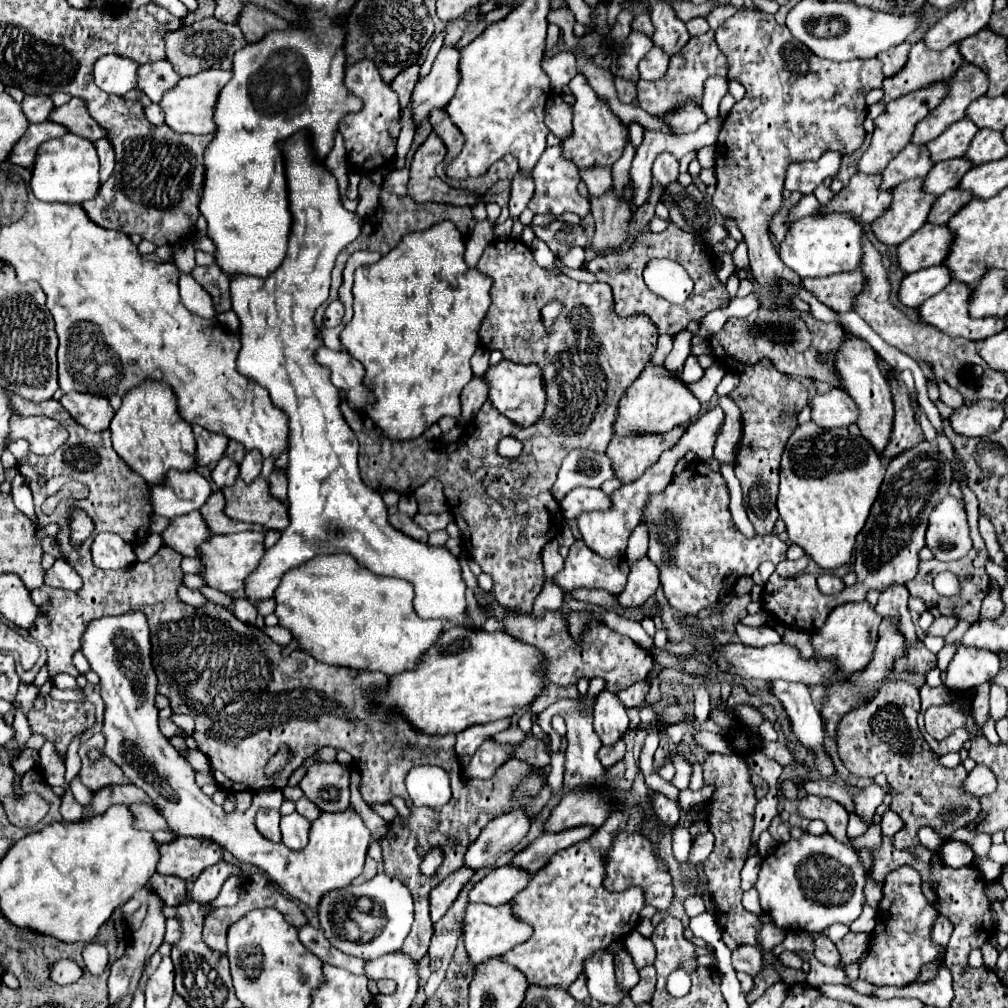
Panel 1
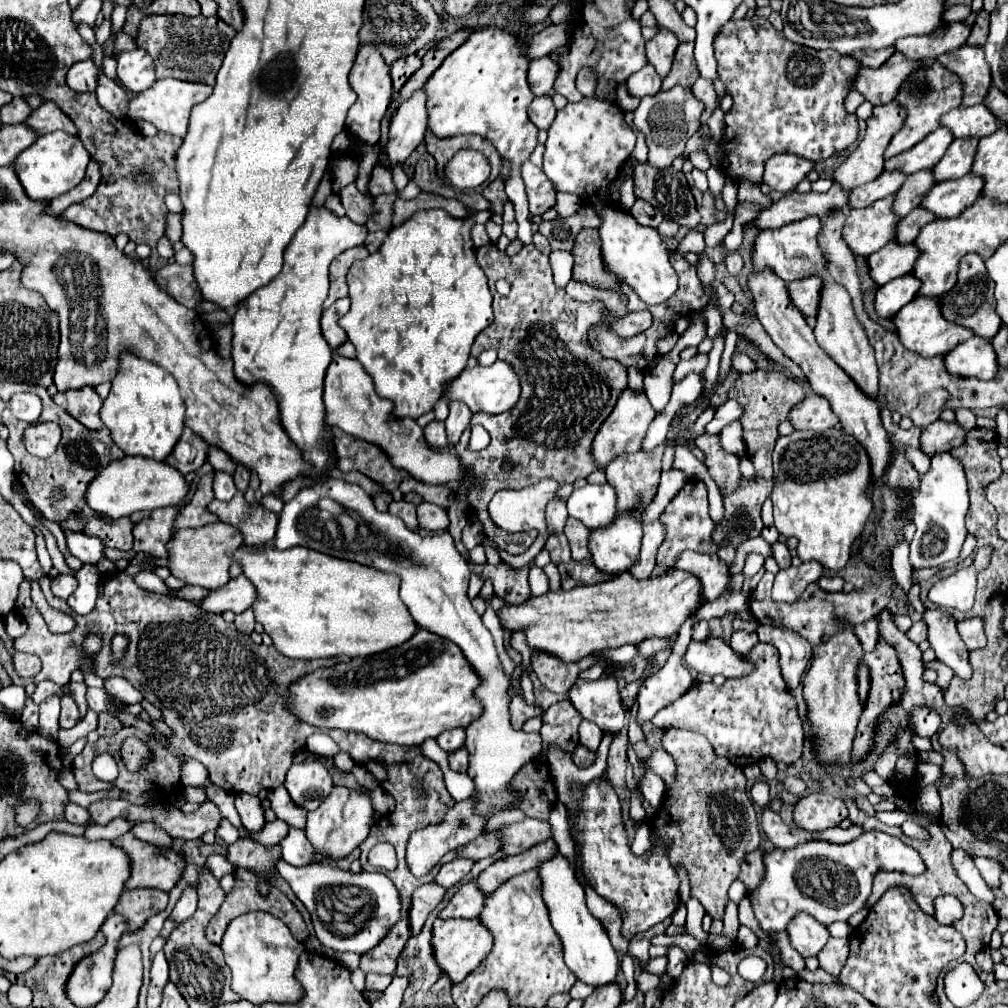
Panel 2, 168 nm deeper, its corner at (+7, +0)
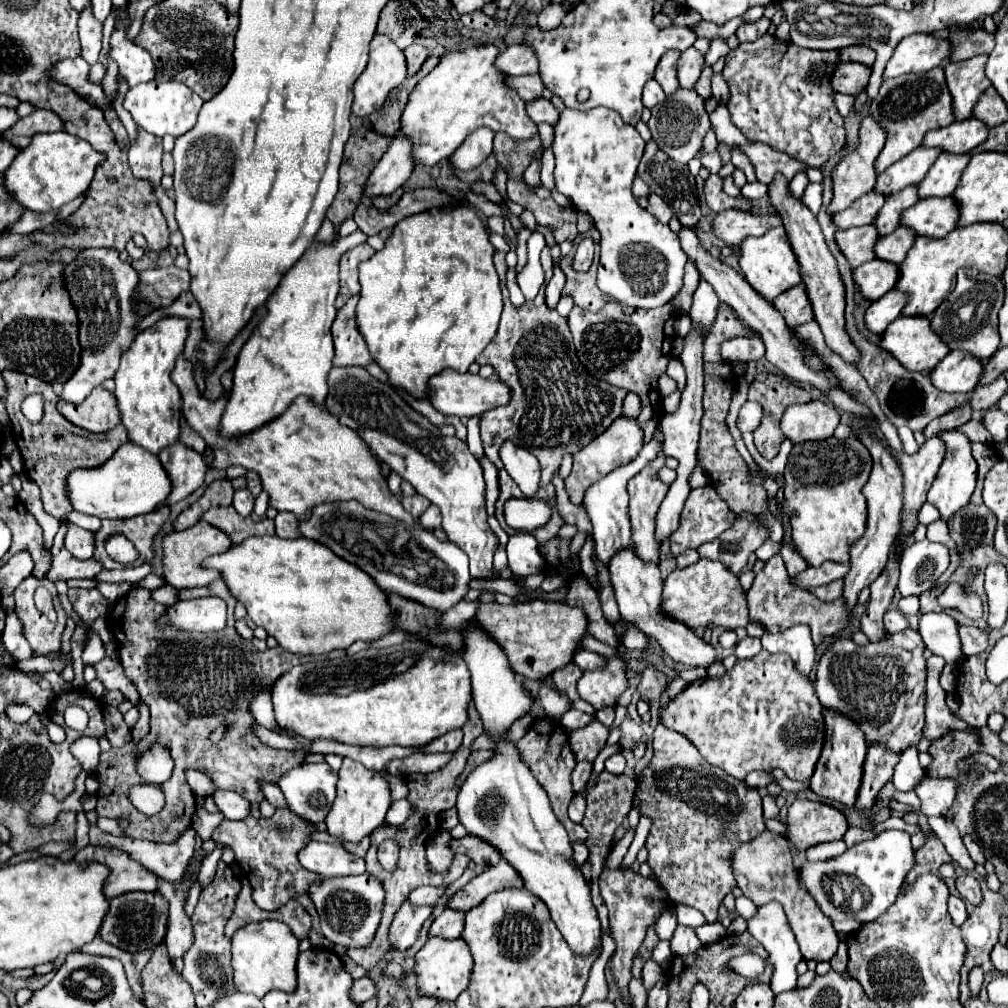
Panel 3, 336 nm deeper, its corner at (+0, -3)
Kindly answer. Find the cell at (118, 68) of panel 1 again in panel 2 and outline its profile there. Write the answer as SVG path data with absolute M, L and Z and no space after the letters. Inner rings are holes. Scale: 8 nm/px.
M85 60L85 62L77 62L69 68L67 84L69 84L69 88L73 88L77 92L93 92L97 88L99 76L101 76L101 68L93 60Z

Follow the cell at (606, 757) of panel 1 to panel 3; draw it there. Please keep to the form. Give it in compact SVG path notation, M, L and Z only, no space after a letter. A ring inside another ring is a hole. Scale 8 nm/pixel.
M578 761L576 769L572 771L572 789L574 793L582 793L588 779L590 779L590 773L592 773L592 763L588 761Z

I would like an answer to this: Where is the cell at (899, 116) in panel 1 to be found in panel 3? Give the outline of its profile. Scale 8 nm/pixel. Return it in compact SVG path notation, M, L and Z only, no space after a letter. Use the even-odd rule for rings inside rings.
M866 117L860 125L860 131L858 131L858 137L860 137L860 143L858 143L858 149L854 149L852 153L848 153L832 171L832 181L834 181L834 199L828 207L828 213L834 215L838 211L844 211L846 207L850 207L856 199L860 199L864 193L872 191L874 183L876 183L876 171L874 171L874 159L878 157L878 153L882 151L884 147L884 141L886 141L886 135L884 135L884 129L874 123L872 117Z

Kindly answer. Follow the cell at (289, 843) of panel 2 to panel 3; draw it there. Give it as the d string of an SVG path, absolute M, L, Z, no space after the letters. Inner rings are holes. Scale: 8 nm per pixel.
M310 841L300 851L298 857L300 857L300 863L308 871L314 871L324 879L344 877L344 875L360 875L366 871L364 859L348 853L342 845Z

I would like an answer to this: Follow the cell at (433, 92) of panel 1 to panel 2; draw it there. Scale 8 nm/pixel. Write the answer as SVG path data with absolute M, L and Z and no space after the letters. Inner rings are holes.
M425 88L413 92L409 100L405 100L397 114L391 118L391 132L385 152L389 156L389 168L397 162L405 162L407 156L417 148L427 130L427 96Z

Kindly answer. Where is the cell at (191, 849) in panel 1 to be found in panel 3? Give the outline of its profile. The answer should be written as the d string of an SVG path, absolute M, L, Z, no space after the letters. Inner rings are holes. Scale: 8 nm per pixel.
M86 845L74 859L78 863L98 861L110 869L108 883L104 883L104 895L108 895L108 899L128 891L156 891L156 875L120 849Z

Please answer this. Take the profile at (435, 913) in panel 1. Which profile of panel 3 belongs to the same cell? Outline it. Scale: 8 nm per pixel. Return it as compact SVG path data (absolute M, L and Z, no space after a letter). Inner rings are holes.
M404 903L396 911L390 931L388 931L388 941L392 943L392 949L394 951L408 949L416 941L422 929L422 923L430 917L430 913L432 913L432 907L414 907L414 905Z

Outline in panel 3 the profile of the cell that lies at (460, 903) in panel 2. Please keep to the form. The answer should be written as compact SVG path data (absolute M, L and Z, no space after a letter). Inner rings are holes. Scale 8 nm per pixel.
M444 909L440 917L428 929L428 937L444 937L444 939L458 939L464 929L464 913Z

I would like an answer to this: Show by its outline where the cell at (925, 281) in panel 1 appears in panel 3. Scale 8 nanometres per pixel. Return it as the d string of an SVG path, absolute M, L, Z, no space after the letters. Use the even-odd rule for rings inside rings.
M892 289L884 297L874 301L864 313L864 323L866 323L868 331L882 335L886 331L886 327L894 319L900 317L900 311L904 305L906 305L906 295L898 289Z

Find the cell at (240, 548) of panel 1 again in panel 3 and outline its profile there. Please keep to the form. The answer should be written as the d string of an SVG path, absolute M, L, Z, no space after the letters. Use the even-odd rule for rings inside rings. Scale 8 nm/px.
M198 521L194 527L184 529L184 531L172 531L162 539L162 575L166 583L170 583L176 589L186 589L186 587L202 587L212 583L214 579L220 577L218 571L214 569L202 569L200 563L214 555L214 553L224 553L232 545L230 537L222 533L220 529L212 527L206 521Z

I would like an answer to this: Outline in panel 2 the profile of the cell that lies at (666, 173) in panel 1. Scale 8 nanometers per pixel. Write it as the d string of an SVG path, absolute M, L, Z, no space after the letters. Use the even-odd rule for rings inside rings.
M675 86L667 92L641 98L639 108L635 110L635 128L641 130L649 146L649 164L653 168L669 168L673 160L683 152L687 138L701 126L701 114L705 106L693 96L689 88Z

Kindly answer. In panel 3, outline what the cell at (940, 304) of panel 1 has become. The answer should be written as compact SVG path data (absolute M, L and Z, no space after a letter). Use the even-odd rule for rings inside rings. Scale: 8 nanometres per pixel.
M898 317L892 321L878 343L902 367L916 373L932 371L950 351L938 335L932 333L926 317Z

